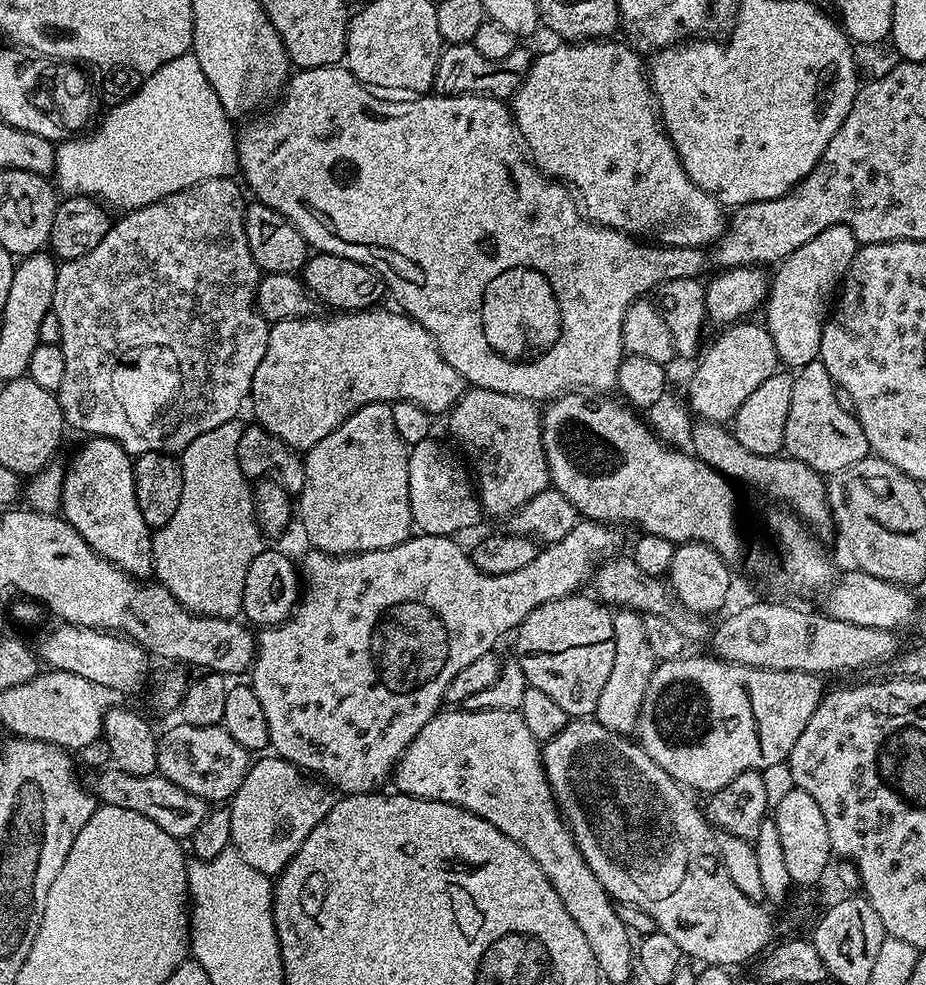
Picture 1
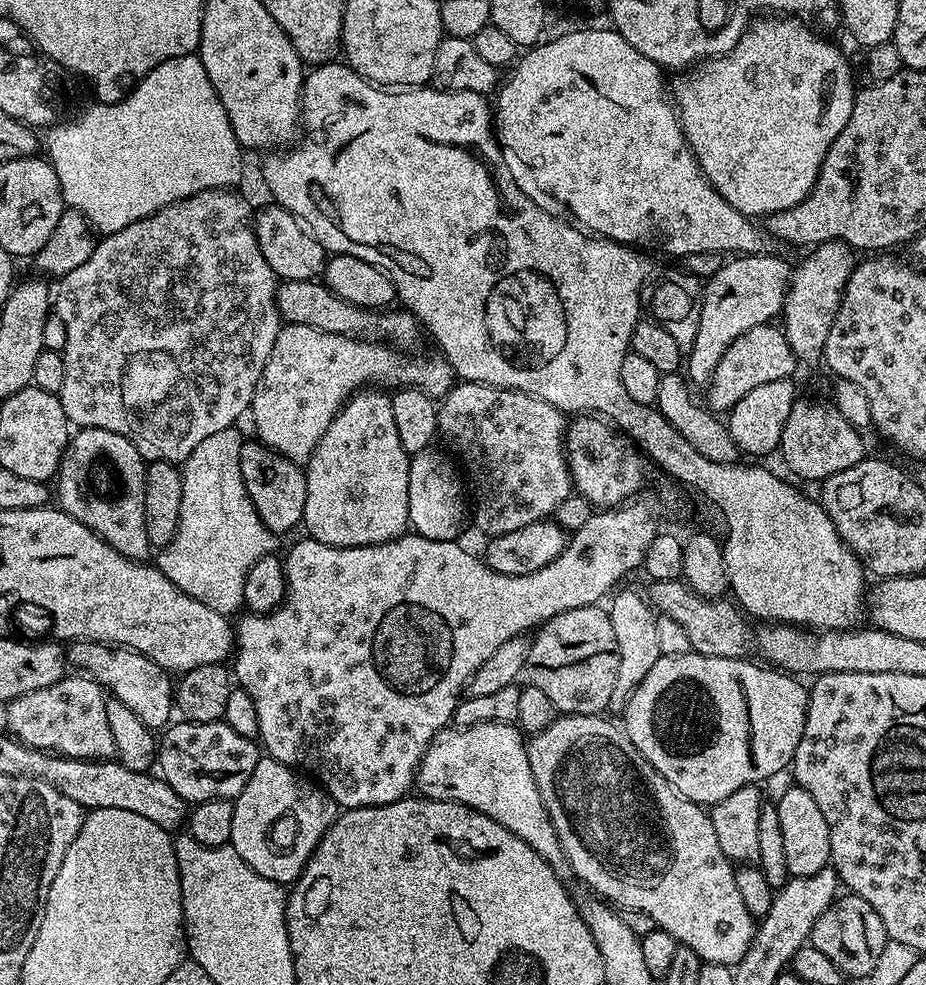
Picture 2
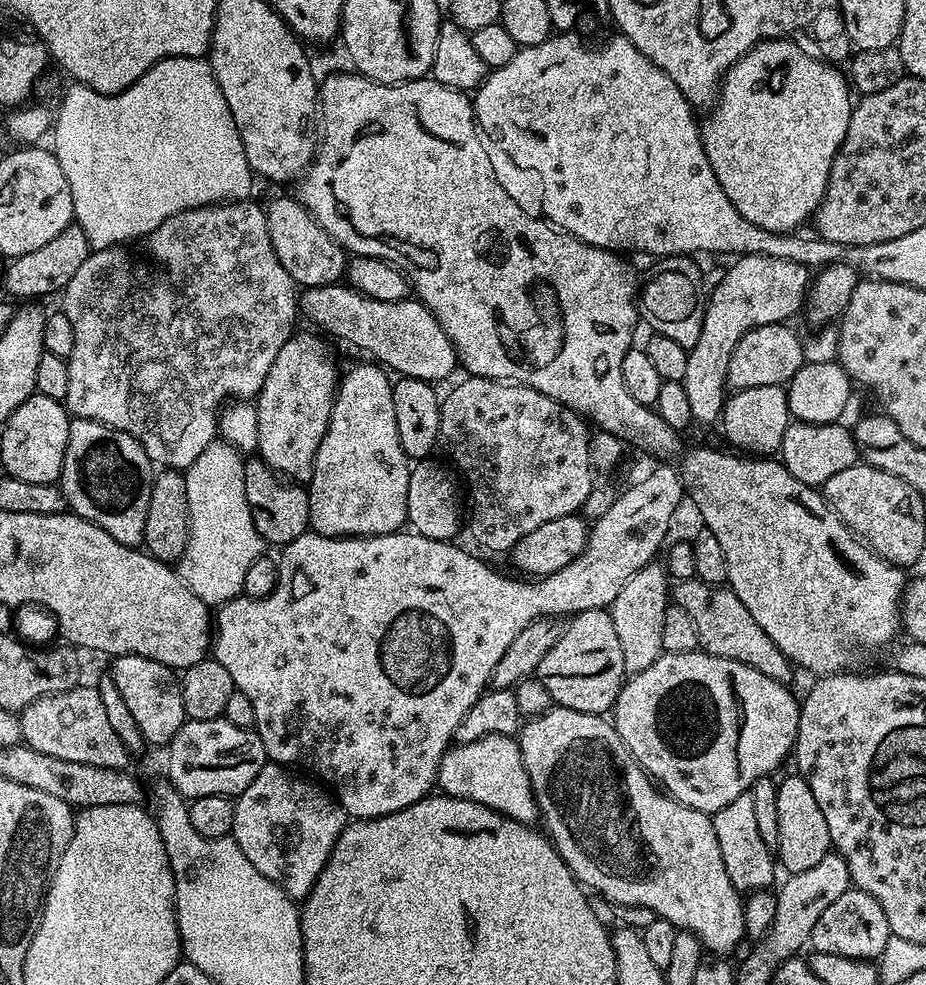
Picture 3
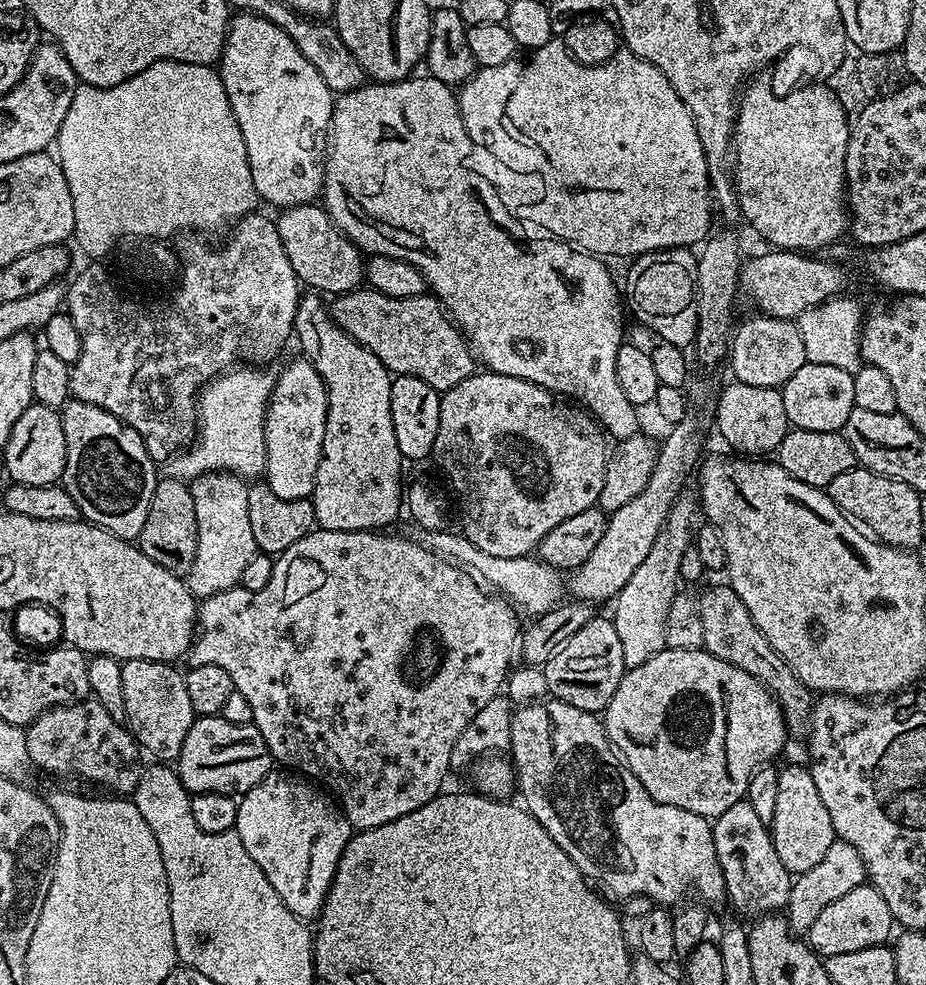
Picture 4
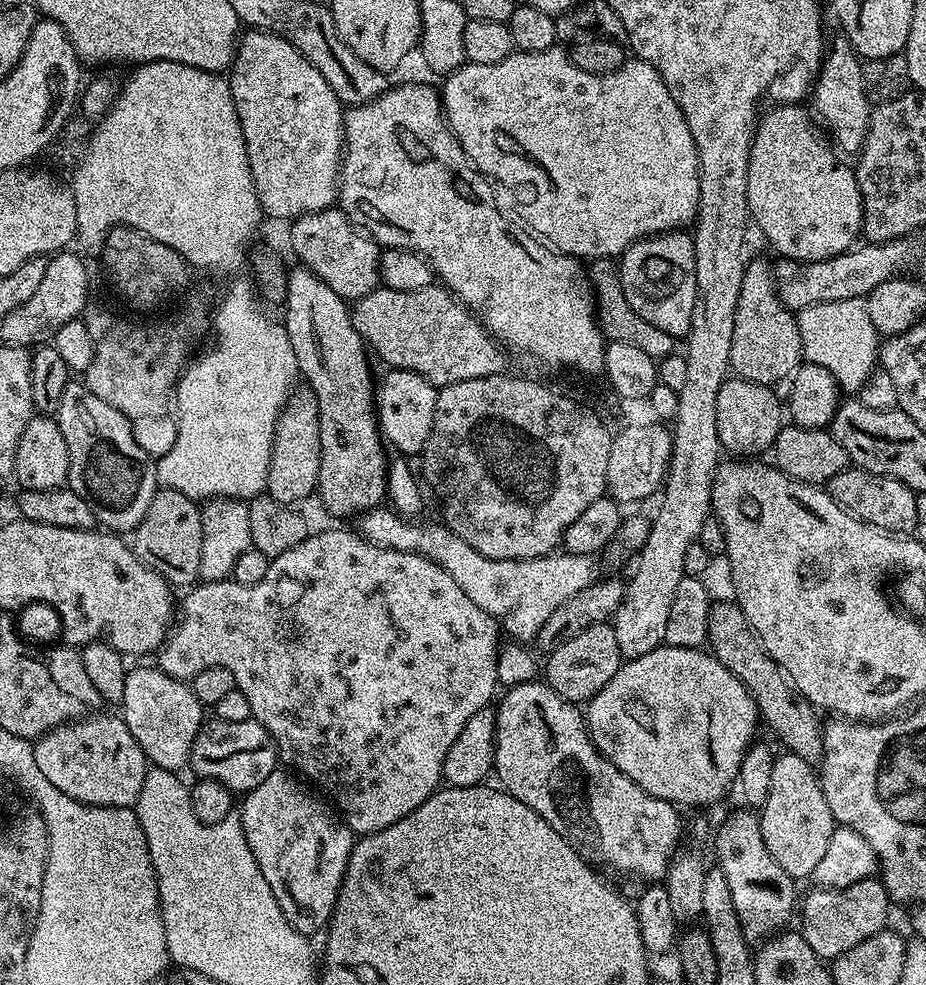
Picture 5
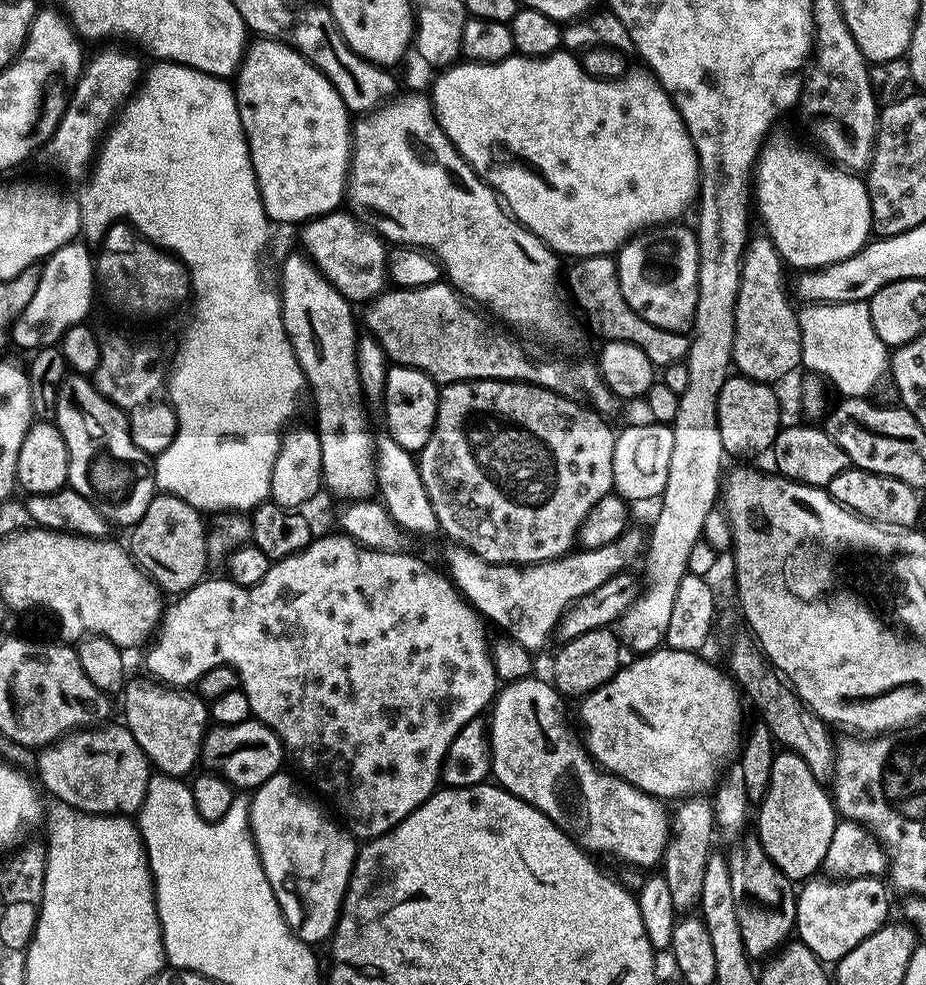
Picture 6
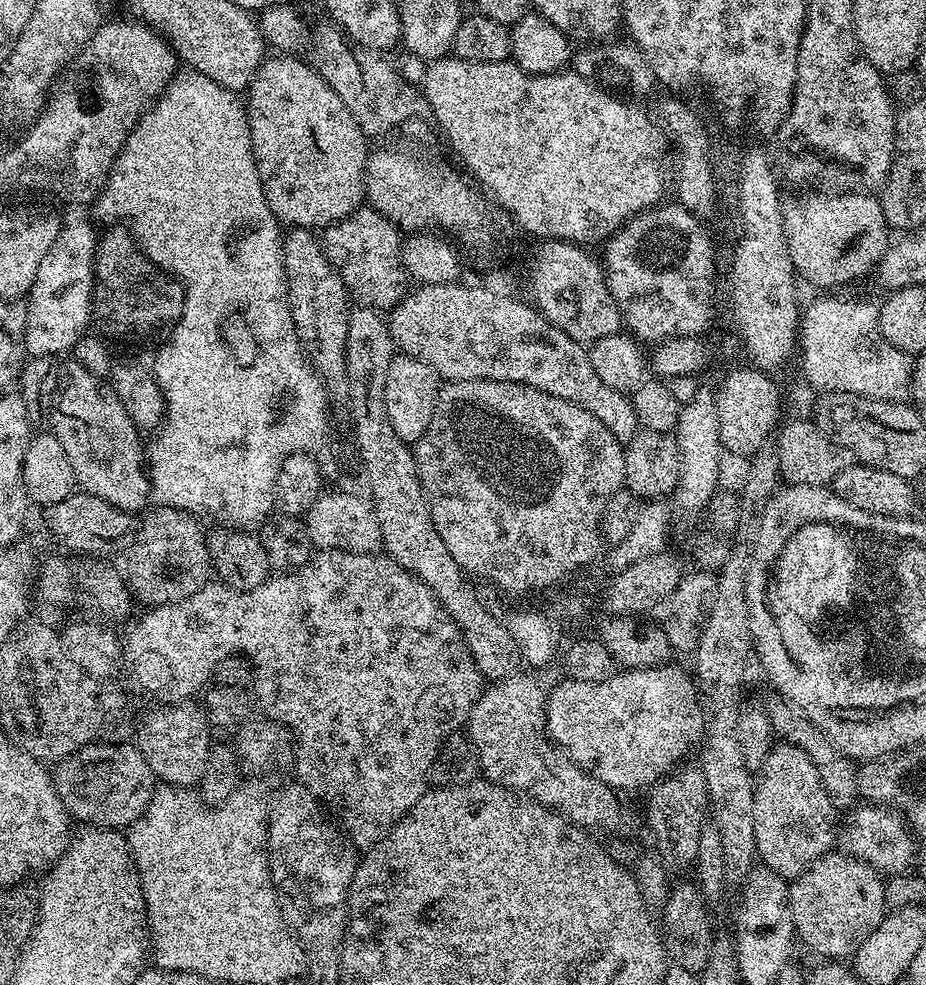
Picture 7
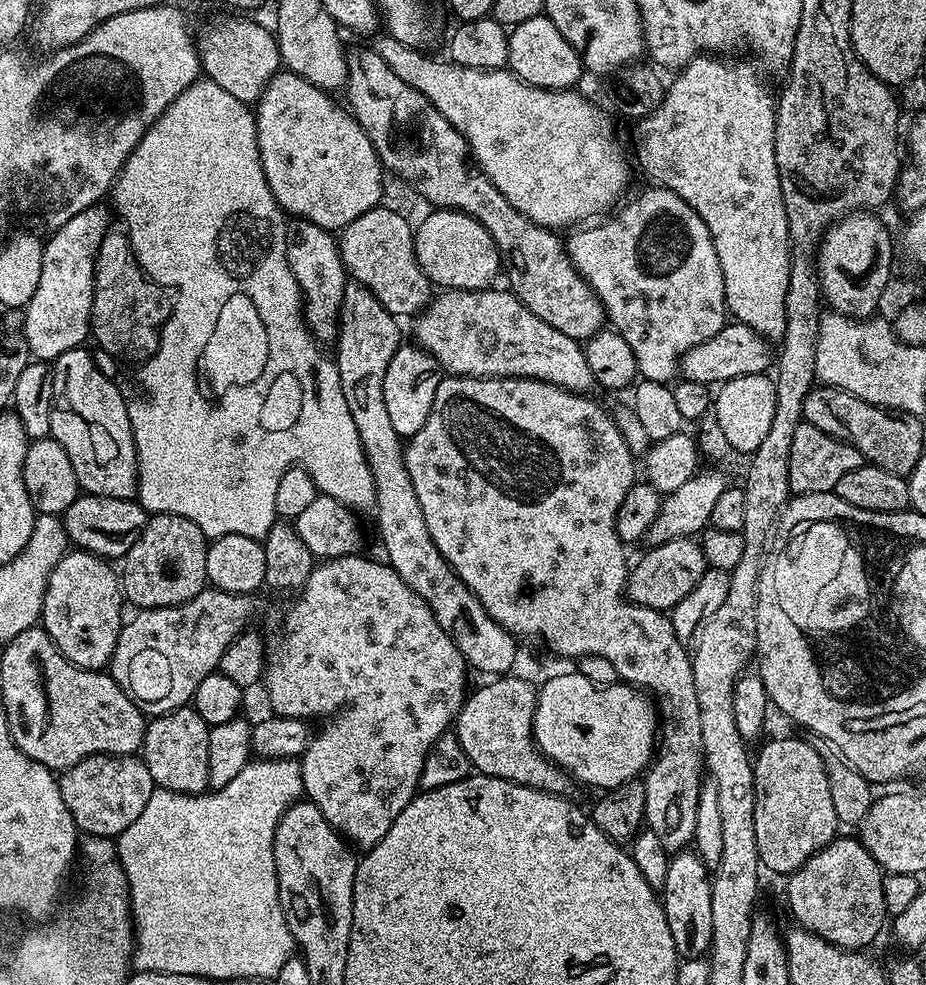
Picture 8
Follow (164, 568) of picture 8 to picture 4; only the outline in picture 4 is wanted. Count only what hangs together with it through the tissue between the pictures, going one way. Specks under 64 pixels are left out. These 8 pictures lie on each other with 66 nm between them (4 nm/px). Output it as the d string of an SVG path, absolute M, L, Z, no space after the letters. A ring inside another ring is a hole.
M171 475L157 479L154 494L150 498L150 510L146 510L146 526L138 546L146 558L158 562L166 570L187 574L194 566L194 554L198 550L198 518L194 514L194 498L191 487L185 481Z

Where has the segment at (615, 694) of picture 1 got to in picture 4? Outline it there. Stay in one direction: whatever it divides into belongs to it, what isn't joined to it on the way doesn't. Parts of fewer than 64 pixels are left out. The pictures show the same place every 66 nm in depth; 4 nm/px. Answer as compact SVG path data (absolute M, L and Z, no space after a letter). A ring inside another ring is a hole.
M681 498L672 505L662 530L658 530L658 538L654 538L654 546L650 546L650 554L646 554L642 566L638 566L638 570L630 574L630 582L626 582L626 586L622 586L622 590L614 598L616 609L610 613L610 619L618 630L627 669L642 666L642 662L650 662L650 658L654 658L654 654L658 654L666 646L666 613L670 611L670 602L674 602L681 583L678 565L682 554L694 540L692 519L696 512L698 516L695 499Z

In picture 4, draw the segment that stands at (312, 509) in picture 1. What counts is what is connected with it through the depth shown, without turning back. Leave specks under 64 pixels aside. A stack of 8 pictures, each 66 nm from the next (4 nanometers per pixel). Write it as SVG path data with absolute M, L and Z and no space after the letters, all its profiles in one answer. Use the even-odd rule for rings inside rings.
M320 294L301 295L296 308L295 339L300 339L303 359L308 360L324 380L328 395L326 410L326 434L322 442L322 454L318 462L318 474L311 494L316 524L326 530L339 532L371 532L384 530L396 515L402 512L402 484L400 488L400 464L398 438L394 438L394 424L390 418L390 386L393 377L386 366L366 346L362 346L346 330L332 320L329 305Z

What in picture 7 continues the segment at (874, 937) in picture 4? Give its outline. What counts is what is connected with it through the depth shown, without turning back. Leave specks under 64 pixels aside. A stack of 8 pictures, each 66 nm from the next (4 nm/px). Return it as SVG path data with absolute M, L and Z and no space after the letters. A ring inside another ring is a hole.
M833 850L828 855L818 858L812 867L807 868L797 880L791 881L790 914L796 927L799 943L804 943L812 952L817 952L820 958L836 962L848 958L855 953L856 948L883 922L886 915L884 903L885 881L881 873L871 868L866 861L850 856L840 850Z

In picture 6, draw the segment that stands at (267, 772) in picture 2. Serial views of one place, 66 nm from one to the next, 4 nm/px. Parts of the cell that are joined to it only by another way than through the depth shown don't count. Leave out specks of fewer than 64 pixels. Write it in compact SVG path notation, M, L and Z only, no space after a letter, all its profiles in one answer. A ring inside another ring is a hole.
M281 770L253 791L249 820L260 861L284 921L300 941L318 946L322 941L329 941L336 928L358 844L342 824L336 824L328 816L314 800L315 795L309 792L292 775Z

